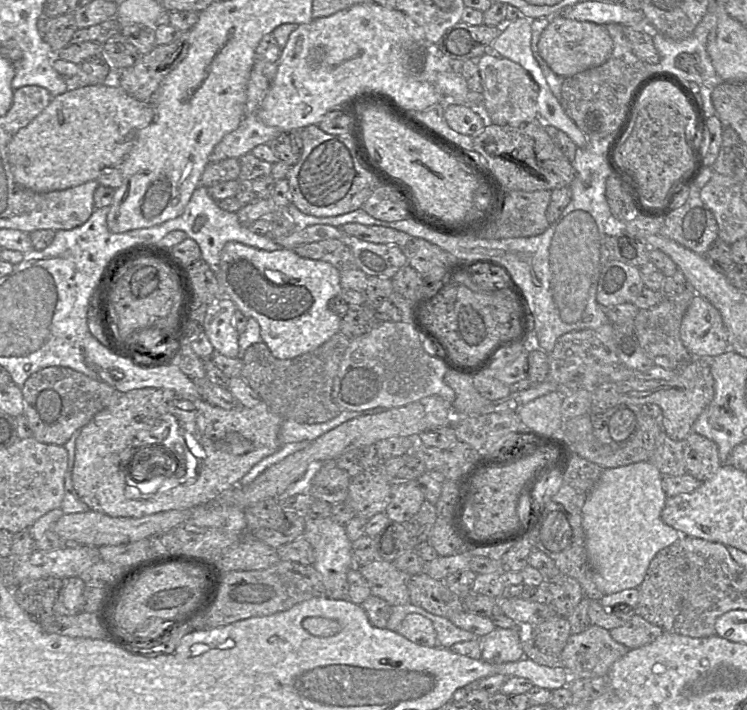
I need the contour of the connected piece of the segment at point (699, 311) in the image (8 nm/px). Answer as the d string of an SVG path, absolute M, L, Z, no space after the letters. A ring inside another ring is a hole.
M699 295L694 296L683 316L680 337L694 358L712 359L730 350L720 312Z

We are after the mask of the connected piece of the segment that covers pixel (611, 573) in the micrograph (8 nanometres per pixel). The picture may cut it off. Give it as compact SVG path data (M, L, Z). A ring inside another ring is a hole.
M651 462L602 472L582 507L582 527L593 582L603 595L637 589L654 556L679 540L678 531L662 520L666 500L663 475Z

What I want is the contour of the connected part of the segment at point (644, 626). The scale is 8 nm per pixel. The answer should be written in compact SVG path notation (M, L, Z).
M635 614L624 626L609 632L616 642L631 650L652 643L664 631Z

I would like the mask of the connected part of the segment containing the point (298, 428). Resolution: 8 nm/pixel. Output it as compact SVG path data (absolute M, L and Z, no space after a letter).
M376 407L364 411L342 410L335 418L324 423L305 424L291 420L283 420L280 427L279 439L282 444L299 441L314 441L329 430L348 420L380 413L387 409L391 408Z

